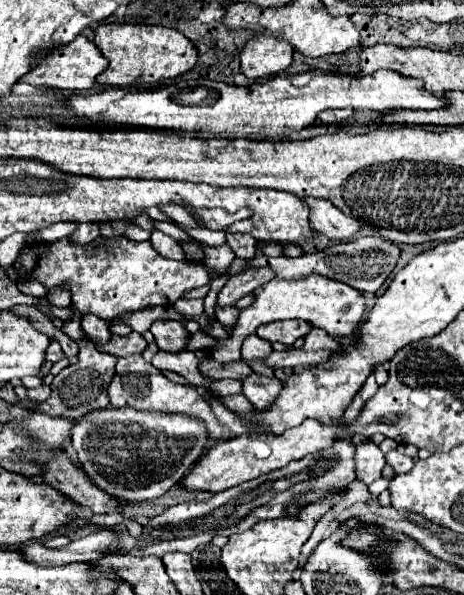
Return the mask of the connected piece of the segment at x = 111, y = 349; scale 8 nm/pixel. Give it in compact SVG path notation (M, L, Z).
M130 333L126 337L118 337L112 335L112 339L102 347L102 351L106 353L114 353L118 357L126 357L126 355L134 355L134 353L142 353L146 347L146 341L140 333Z

